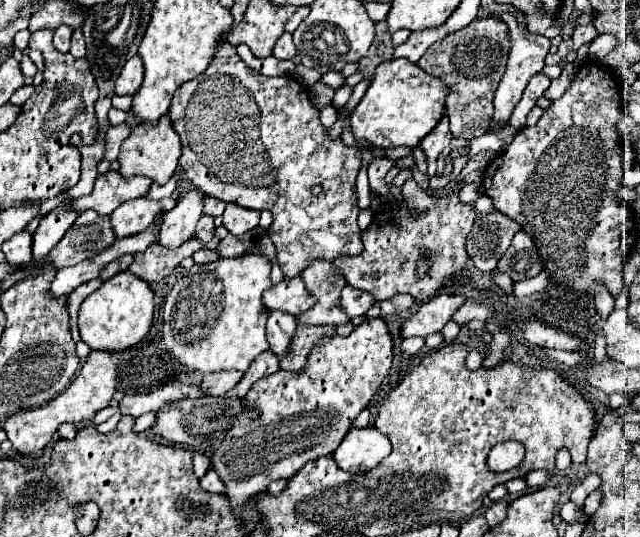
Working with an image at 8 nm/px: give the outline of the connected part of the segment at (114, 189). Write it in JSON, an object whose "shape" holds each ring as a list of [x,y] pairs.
{"shape":[[[110,170],[96,178],[92,194],[72,200],[70,208],[76,214],[82,214],[90,208],[100,214],[108,214],[114,208],[118,208],[118,204],[132,200],[132,198],[140,198],[140,196],[144,196],[144,178],[142,176],[134,176],[134,178],[126,180],[124,176],[120,176],[120,172]]]}

